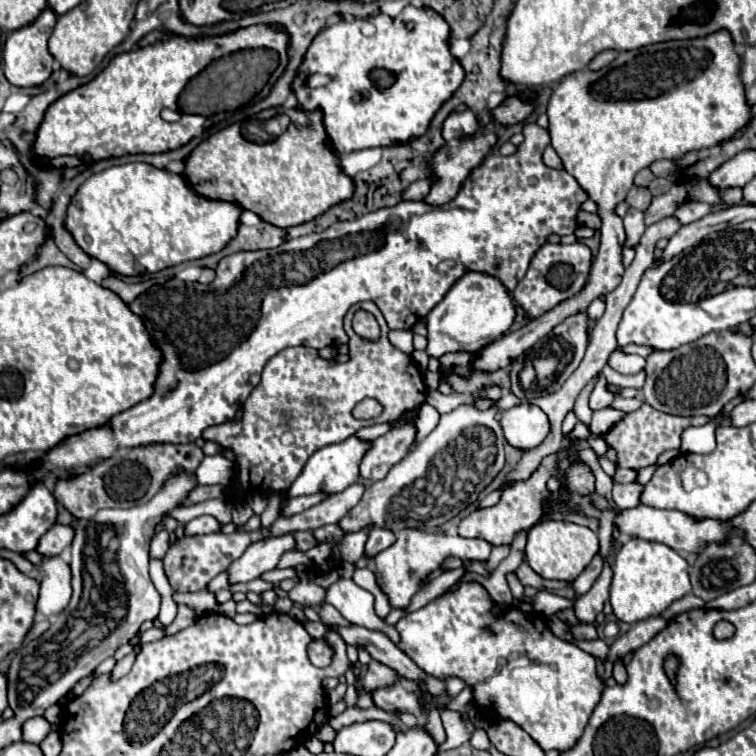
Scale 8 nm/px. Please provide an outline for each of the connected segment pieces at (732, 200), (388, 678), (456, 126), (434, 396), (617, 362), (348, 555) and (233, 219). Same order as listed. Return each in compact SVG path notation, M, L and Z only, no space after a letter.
M742 188L716 190L716 194L720 196L720 202L726 204L726 206L732 206L732 204L740 204L740 202L742 202Z
M370 662L362 680L364 680L364 692L374 690L374 688L382 688L382 686L390 686L392 682L396 682L400 678L400 674L390 668L390 666L382 666L380 662Z
M464 110L464 112L450 112L450 116L444 120L442 124L442 136L446 142L474 134L480 128L476 114L472 110Z
M438 390L428 392L428 398L426 398L426 402L432 404L440 414L446 414L446 412L458 408L460 404L466 404L466 402L472 402L472 400L474 400L472 394L448 394L448 396L444 396Z
M616 348L608 358L608 366L612 366L620 374L636 374L646 366L646 358L638 354L626 354L620 348Z
M364 528L356 534L346 534L340 542L340 552L342 552L342 558L346 562L358 562L362 558L362 552L364 552L364 544L366 544L366 534L368 534L370 528Z
M134 162L124 166L112 166L98 174L92 174L72 196L64 220L64 228L72 234L74 242L90 256L104 262L112 272L122 276L142 276L160 272L164 268L176 266L186 260L196 260L210 256L230 238L238 228L240 206L232 202L206 200L186 184L186 180L178 174L170 174L166 170L154 168L150 164Z

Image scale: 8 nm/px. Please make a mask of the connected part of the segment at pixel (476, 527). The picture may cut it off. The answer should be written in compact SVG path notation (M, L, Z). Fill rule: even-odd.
M570 440L568 444L564 444L558 452L548 454L542 458L540 466L530 474L530 478L526 480L518 480L514 482L510 488L506 488L498 500L498 504L490 506L490 508L476 508L474 512L470 512L466 518L462 518L460 526L458 526L458 534L462 538L482 538L486 540L490 546L510 546L516 536L520 532L530 532L530 528L534 528L536 524L542 522L544 516L550 516L554 512L564 512L564 514L576 514L576 506L572 504L572 492L570 488L564 484L566 474L560 470L560 462L564 458L568 458L572 464L582 462L578 458L578 454L574 452L574 444L578 440ZM556 478L562 482L558 492L550 492L548 490L548 480Z

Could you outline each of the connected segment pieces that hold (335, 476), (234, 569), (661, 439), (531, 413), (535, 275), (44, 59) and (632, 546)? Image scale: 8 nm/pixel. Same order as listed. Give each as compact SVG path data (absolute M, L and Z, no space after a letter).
M350 436L344 442L338 444L330 444L318 452L314 452L310 456L310 460L306 462L302 474L296 478L296 482L290 486L288 496L302 496L302 494L316 494L318 490L324 490L328 494L338 494L342 490L346 490L346 486L358 482L358 466L364 458L364 454L370 450L372 442L370 440L362 440L358 436Z
M286 532L280 536L268 536L258 542L252 542L242 558L234 560L228 568L230 584L234 582L250 582L254 578L260 578L264 572L274 570L282 558L284 552L296 550L296 538L294 532Z
M644 404L640 410L626 414L626 418L618 426L614 426L614 430L604 434L604 440L618 450L618 466L640 470L644 466L654 464L662 452L680 448L682 430L686 430L688 426L702 426L706 422L708 418L702 418L702 416L692 416L692 418L672 416L672 414L654 410L650 404Z
M518 404L502 414L502 430L510 446L530 452L550 434L550 420L536 404Z
M582 242L546 244L542 246L542 250L538 250L538 254L534 254L526 276L518 282L512 296L528 312L530 318L538 318L544 312L552 310L556 304L578 294L588 280L590 266L592 266L592 252L586 244Z
M46 6L32 24L10 32L10 36L6 38L6 44L4 44L4 74L14 86L40 86L52 74L54 58L48 52L48 38L52 34L54 24L56 24L56 12L50 6Z
M630 536L618 550L610 586L610 604L618 620L634 624L638 620L658 616L674 600L686 596L688 592L688 562L670 546Z

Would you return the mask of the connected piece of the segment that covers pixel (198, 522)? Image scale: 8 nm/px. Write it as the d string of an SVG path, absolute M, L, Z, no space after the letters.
M198 516L184 524L184 536L202 536L218 530L220 530L220 524L212 516Z

